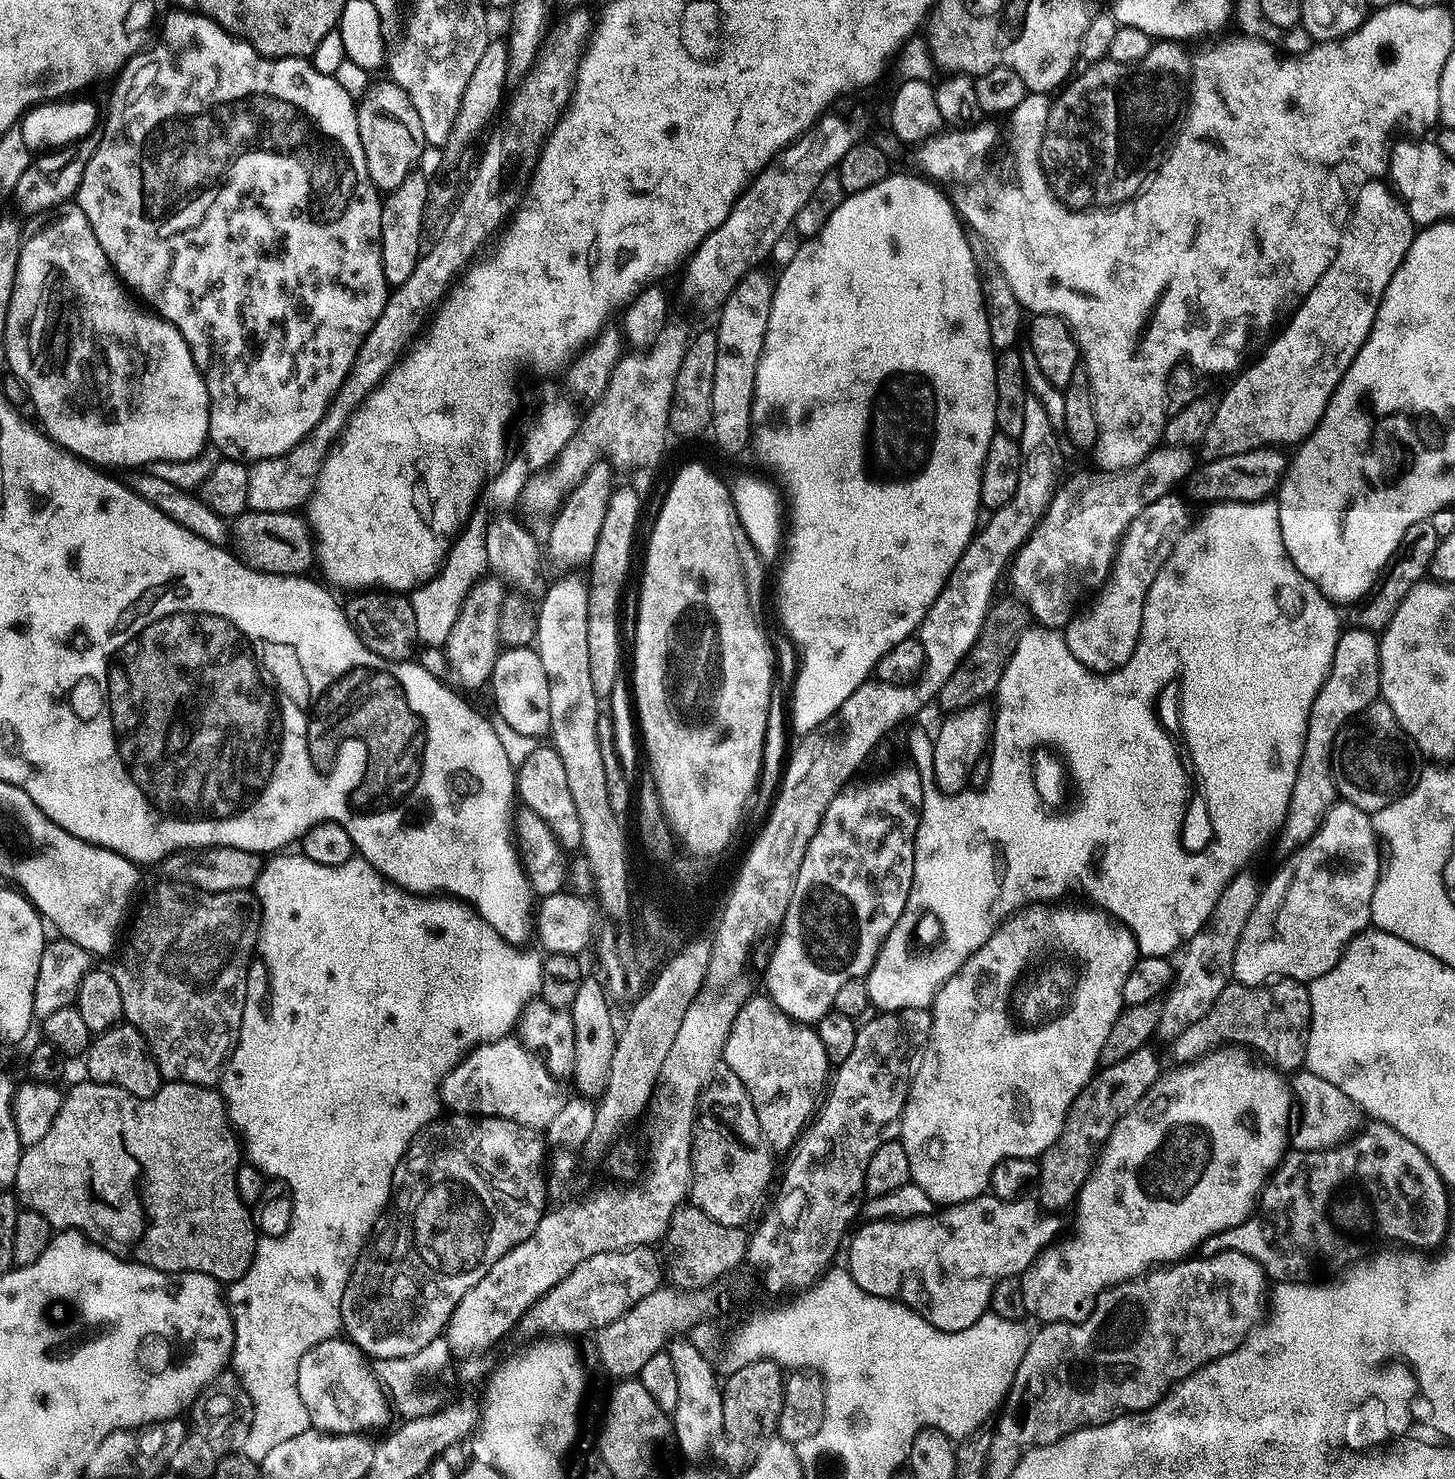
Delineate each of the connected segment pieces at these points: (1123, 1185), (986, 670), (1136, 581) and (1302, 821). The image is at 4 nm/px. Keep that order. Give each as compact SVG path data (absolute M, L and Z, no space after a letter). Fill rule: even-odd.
M1217 1050L1191 1064L1175 1067L1170 1072L1165 1071L1154 1082L1154 1086L1150 1086L1147 1094L1137 1102L1136 1108L1116 1123L1107 1144L1103 1145L1101 1152L1104 1153L1101 1156L1099 1153L1098 1161L1093 1165L1092 1172L1088 1175L1088 1181L1082 1186L1074 1205L1074 1210L1078 1212L1076 1240L1061 1239L1058 1243L1046 1248L1037 1256L1027 1272L1020 1273L1018 1277L1020 1300L1024 1303L1025 1310L1034 1319L1040 1320L1036 1322L1041 1325L1057 1324L1058 1322L1070 1322L1071 1324L1082 1322L1092 1312L1093 1306L1096 1305L1096 1298L1100 1293L1105 1292L1108 1288L1113 1288L1115 1284L1123 1284L1126 1280L1142 1276L1157 1266L1167 1266L1191 1257L1195 1253L1192 1251L1203 1240L1208 1240L1211 1236L1219 1237L1226 1230L1246 1222L1249 1216L1253 1215L1260 1191L1268 1183L1269 1176L1276 1171L1277 1164L1284 1159L1286 1149L1289 1147L1290 1121L1294 1116L1294 1098L1286 1085L1285 1077L1275 1067L1263 1068L1260 1064L1252 1064L1251 1058L1247 1055L1251 1056L1244 1050Z
M1004 600L1001 604L1000 601L993 603L982 622L982 630L974 646L970 646L966 658L956 667L954 674L946 678L946 686L942 686L938 697L941 713L951 714L975 709L974 706L979 700L984 700L987 696L989 699L995 693L998 682L1018 646L1018 638L1026 631L1025 611L1017 603L1009 600Z
M1183 495L1163 496L1158 498L1158 502L1146 506L1138 518L1134 518L1134 522L1124 532L1107 583L1062 629L1066 646L1070 646L1070 654L1082 662L1084 669L1107 674L1116 672L1126 666L1126 662L1130 662L1130 654L1134 654L1142 630L1142 606L1146 602L1146 594L1162 570L1160 560L1168 561L1176 549L1176 543L1189 530L1184 524L1184 509L1180 508L1184 501Z
M1355 626L1345 627L1338 638L1338 646L1334 646L1334 658L1326 682L1322 682L1314 698L1314 706L1310 706L1304 749L1294 778L1294 790L1290 794L1288 816L1278 834L1284 854L1291 854L1306 843L1320 828L1325 814L1337 803L1338 793L1332 777L1332 743L1340 727L1366 710L1366 706L1374 703L1379 696L1380 642L1377 633Z

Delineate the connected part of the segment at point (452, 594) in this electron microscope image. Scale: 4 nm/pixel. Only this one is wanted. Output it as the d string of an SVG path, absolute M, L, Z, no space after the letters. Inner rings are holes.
M475 505L469 511L461 530L449 545L436 574L414 588L410 594L417 623L418 642L425 647L441 647L447 643L450 630L457 621L458 610L473 585L489 571L486 556L486 530L490 519L487 508Z

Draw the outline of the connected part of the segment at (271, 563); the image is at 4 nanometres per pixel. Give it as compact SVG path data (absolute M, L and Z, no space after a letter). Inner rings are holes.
M253 512L235 517L234 536L240 539L239 555L249 568L279 576L302 576L314 564L318 548L307 519L296 512Z

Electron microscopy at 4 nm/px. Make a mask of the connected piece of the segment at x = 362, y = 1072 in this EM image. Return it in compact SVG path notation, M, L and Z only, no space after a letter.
M276 854L271 857L272 860L261 867L260 873L257 874L254 885L254 900L258 905L258 919L260 922L260 933L256 936L255 955L258 957L253 959L248 966L248 981L246 982L246 1002L242 1010L242 1022L240 1023L240 1035L236 1037L235 1045L225 1063L222 1073L222 1095L228 1106L229 1119L232 1125L239 1133L242 1133L243 1141L246 1143L246 1156L251 1163L255 1164L265 1177L276 1180L284 1180L287 1191L290 1193L292 1200L292 1224L289 1227L288 1233L281 1236L280 1239L262 1238L256 1243L256 1254L254 1262L250 1266L248 1273L241 1280L236 1280L233 1284L227 1285L226 1288L226 1303L228 1311L232 1313L232 1329L234 1330L234 1346L232 1347L231 1367L234 1369L237 1376L240 1377L244 1389L250 1394L252 1399L252 1429L246 1438L242 1452L243 1455L249 1456L254 1461L265 1460L267 1456L274 1450L274 1446L278 1446L281 1442L286 1442L290 1438L294 1438L298 1434L302 1434L310 1426L308 1419L308 1410L306 1402L300 1397L300 1379L298 1378L298 1362L302 1362L302 1354L306 1354L306 1350L310 1350L314 1346L318 1346L318 1342L326 1342L327 1340L339 1337L342 1332L344 1319L340 1313L342 1306L342 1294L346 1290L352 1278L352 1270L357 1267L360 1256L360 1251L364 1248L364 1243L368 1240L368 1235L372 1232L372 1227L380 1220L380 1215L384 1212L384 1207L389 1207L390 1197L393 1195L392 1179L394 1178L394 1170L398 1166L400 1159L406 1154L406 1150L410 1147L416 1135L437 1119L442 1112L442 1103L440 1099L440 1084L443 1078L464 1056L468 1055L473 1048L480 1044L490 1043L492 1040L498 1040L502 1037L507 1037L520 1023L520 1015L524 1013L524 1008L527 1007L532 1000L537 999L540 995L540 987L542 986L542 970L544 961L539 951L530 952L527 955L520 954L521 949L513 944L503 940L496 931L485 922L482 917L469 908L467 904L455 898L421 898L411 892L406 892L399 888L398 885L385 880L383 874L376 872L374 866L370 866L370 862L366 862L363 856L353 855L351 860L342 862L342 866L335 868L334 866L318 866L318 862L310 862L310 858L306 858L302 854L296 856L284 856L288 854Z

